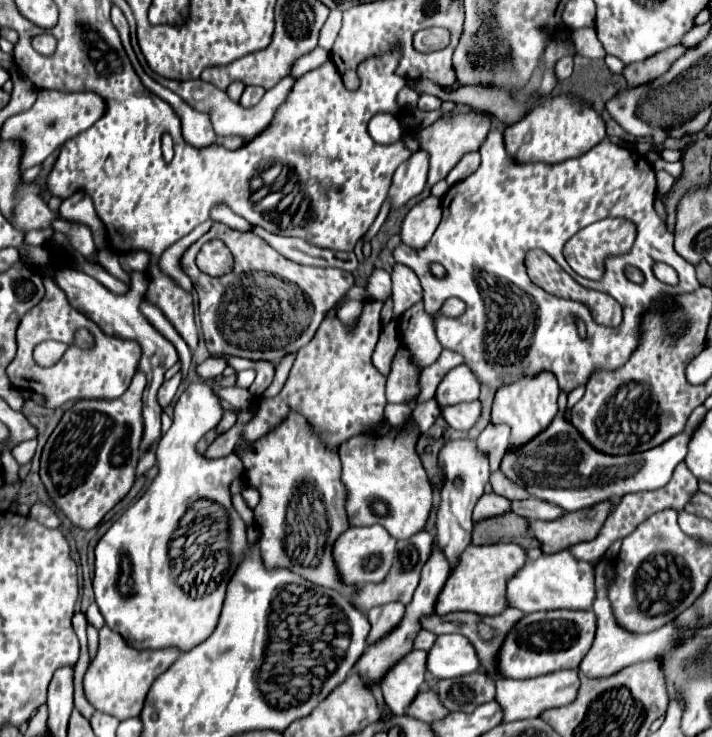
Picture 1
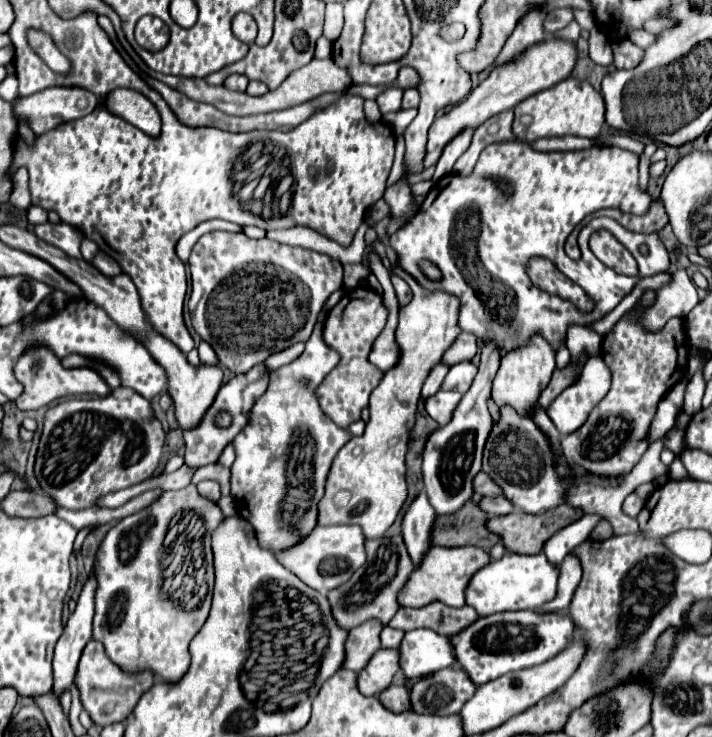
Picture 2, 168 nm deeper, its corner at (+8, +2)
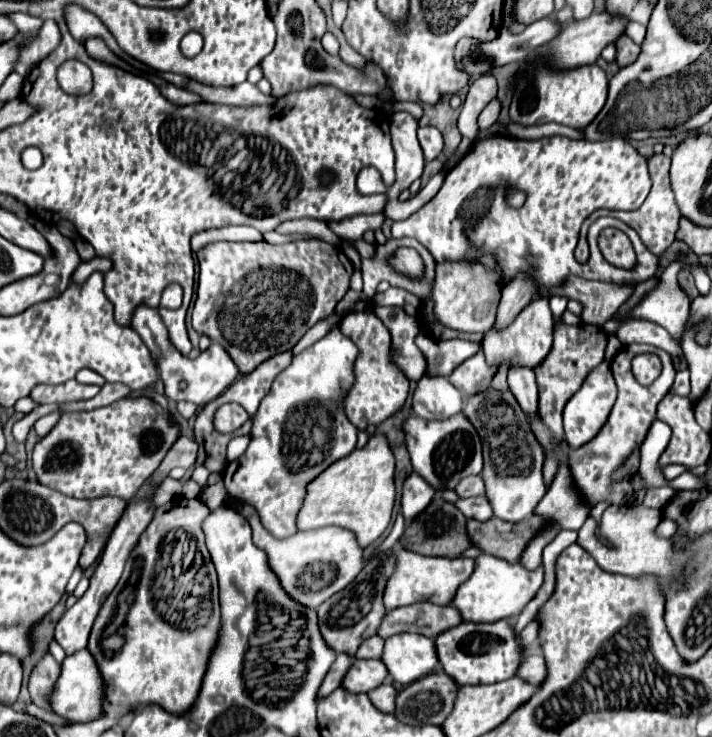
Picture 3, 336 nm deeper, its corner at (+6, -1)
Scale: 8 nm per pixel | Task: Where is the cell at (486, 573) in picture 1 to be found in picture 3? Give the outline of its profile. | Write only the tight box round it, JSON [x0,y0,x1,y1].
[384,549,476,609]

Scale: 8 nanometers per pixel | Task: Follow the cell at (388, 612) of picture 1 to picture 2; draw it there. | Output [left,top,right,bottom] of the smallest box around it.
[342,620,382,672]

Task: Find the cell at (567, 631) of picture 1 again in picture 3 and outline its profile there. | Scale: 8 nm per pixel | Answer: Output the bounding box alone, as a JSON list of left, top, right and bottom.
[436,619,526,685]

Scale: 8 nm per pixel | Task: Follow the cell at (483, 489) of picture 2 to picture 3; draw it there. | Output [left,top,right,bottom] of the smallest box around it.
[456,475,486,497]

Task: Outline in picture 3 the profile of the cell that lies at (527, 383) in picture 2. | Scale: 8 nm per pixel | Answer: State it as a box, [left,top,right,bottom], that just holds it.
[484,299,554,369]

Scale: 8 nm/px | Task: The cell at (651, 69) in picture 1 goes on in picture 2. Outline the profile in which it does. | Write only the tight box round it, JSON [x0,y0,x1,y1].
[612,38,644,68]

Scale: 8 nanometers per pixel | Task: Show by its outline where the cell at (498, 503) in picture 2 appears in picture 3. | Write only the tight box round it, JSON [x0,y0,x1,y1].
[458,497,494,521]

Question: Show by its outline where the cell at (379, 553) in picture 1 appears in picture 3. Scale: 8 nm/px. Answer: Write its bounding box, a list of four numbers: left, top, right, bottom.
[242,505,364,607]

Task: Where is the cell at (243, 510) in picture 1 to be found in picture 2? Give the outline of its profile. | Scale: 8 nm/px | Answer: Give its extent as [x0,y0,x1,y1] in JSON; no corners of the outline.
[192,464,231,496]

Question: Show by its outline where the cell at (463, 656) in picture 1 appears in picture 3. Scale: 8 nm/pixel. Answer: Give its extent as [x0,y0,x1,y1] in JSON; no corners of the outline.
[382,633,436,685]

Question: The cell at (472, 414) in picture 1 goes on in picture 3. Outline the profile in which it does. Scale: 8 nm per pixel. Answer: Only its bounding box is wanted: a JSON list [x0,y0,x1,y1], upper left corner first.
[412,377,462,419]

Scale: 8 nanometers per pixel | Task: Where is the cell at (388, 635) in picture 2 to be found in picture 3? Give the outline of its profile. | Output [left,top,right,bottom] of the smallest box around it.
[356,635,384,659]

